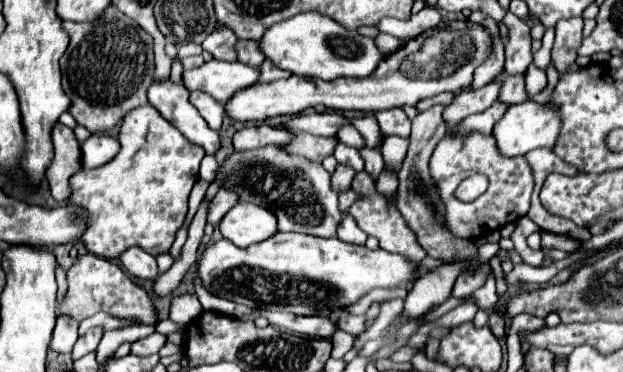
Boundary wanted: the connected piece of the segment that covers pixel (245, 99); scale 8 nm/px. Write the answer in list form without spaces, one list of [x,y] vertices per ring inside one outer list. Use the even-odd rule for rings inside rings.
[[[447,26],[435,28],[435,30],[427,30],[425,34],[421,34],[415,40],[409,40],[403,48],[399,48],[397,52],[389,54],[385,60],[381,60],[377,72],[373,72],[373,76],[365,78],[365,80],[333,80],[329,84],[325,84],[325,80],[313,80],[313,78],[303,78],[303,76],[291,76],[287,80],[277,80],[277,82],[269,82],[269,84],[253,84],[249,88],[239,90],[231,100],[227,100],[225,104],[225,114],[235,120],[235,122],[261,122],[261,120],[269,120],[275,116],[293,116],[293,114],[301,114],[305,108],[309,106],[317,106],[323,104],[327,108],[333,110],[359,110],[359,112],[377,112],[377,110],[389,110],[389,108],[397,108],[403,104],[415,106],[419,100],[427,98],[427,96],[435,96],[439,92],[455,92],[455,90],[463,90],[467,86],[471,86],[473,80],[473,70],[477,68],[477,64],[481,64],[481,60],[485,60],[485,56],[489,54],[489,44],[491,44],[491,36],[489,30],[483,26],[471,26],[467,30],[467,36],[471,40],[471,56],[467,56],[467,60],[463,62],[463,66],[459,66],[457,70],[453,70],[449,76],[441,76],[441,78],[431,78],[431,80],[423,80],[423,78],[409,78],[401,72],[401,64],[405,62],[405,58],[413,52],[417,52],[423,42],[431,36],[437,36],[439,32],[449,30]]]

